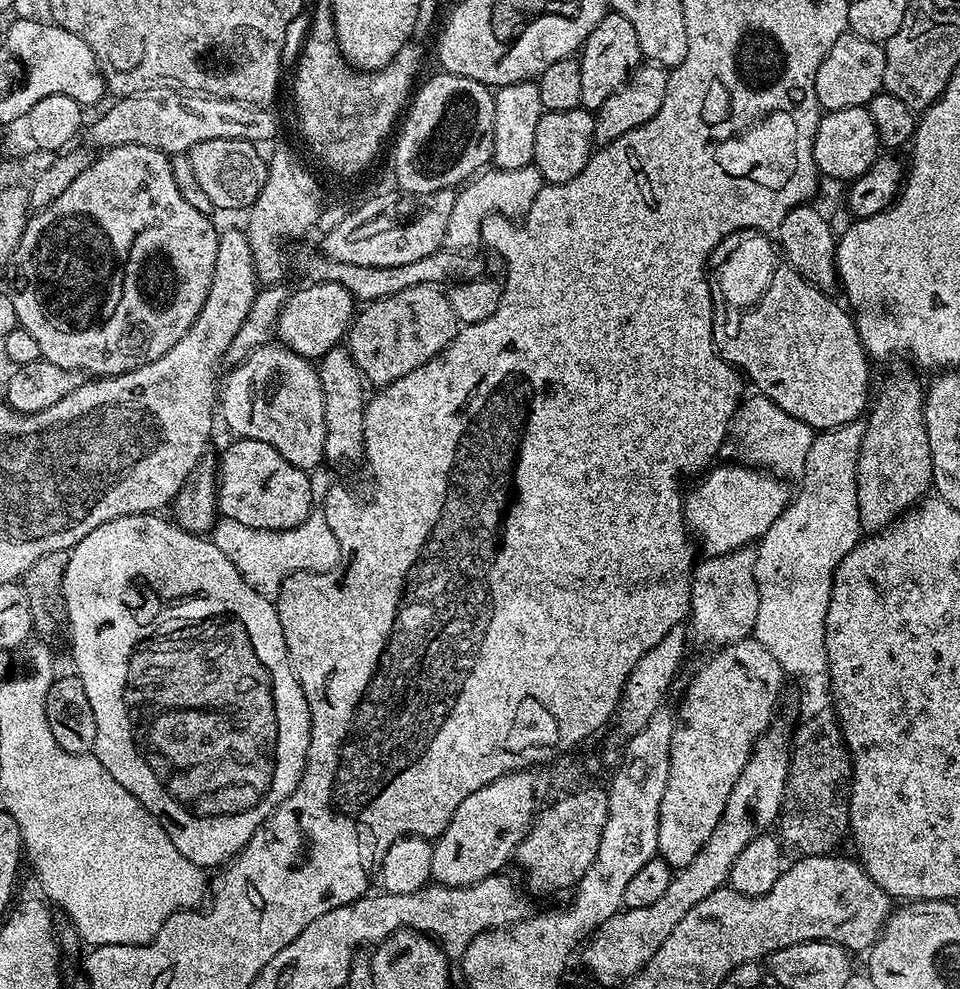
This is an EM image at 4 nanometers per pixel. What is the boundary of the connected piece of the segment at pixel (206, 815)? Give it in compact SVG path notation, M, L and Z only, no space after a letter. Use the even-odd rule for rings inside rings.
M160 514L119 516L102 526L98 526L98 530L90 530L90 534L86 534L86 538L82 538L82 542L78 542L70 549L66 574L64 575L66 632L68 628L69 634L72 635L72 660L76 663L75 675L80 677L82 686L86 690L86 698L90 698L90 710L94 710L94 726L98 726L94 749L94 755L98 758L98 762L102 762L102 766L106 766L106 770L110 774L110 778L114 778L114 782L126 786L126 790L130 790L130 794L134 794L134 798L138 798L138 802L142 802L142 806L146 806L146 810L150 810L150 814L164 827L166 834L170 834L170 842L174 842L174 846L185 858L190 858L190 862L194 862L202 870L209 870L208 868L216 870L227 864L233 856L244 849L246 842L250 842L254 830L258 830L258 826L262 826L266 817L298 786L304 773L306 754L310 746L310 710L306 702L306 694L294 674L292 663L288 657L286 638L282 638L282 622L278 622L275 603L269 597L258 594L258 590L254 590L254 586L250 586L250 582L246 582L246 578L242 578L242 574L238 574L238 570L234 570L234 562L230 562L230 558L226 558L226 554L222 554L222 550L218 550L218 546L214 546L211 538L205 538L194 532L187 532L185 528L181 528L171 519L168 519L169 521L163 520L162 517L163 515Z

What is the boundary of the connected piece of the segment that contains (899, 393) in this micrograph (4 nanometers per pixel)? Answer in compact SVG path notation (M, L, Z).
M896 372L884 385L880 388L880 393L875 393L874 399L870 404L870 411L867 413L866 419L863 421L864 437L862 438L862 446L858 450L858 462L856 463L856 485L858 486L858 514L860 515L860 526L865 533L871 534L881 532L889 527L893 522L900 519L909 508L916 507L921 500L925 499L933 491L932 487L932 459L930 458L930 438L926 434L926 418L924 417L924 394L925 385L920 385L920 380L915 376L917 373L912 372Z

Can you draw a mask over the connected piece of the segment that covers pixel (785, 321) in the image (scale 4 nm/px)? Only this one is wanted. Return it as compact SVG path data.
M777 266L774 270L773 278L770 280L769 288L762 294L761 298L755 305L747 309L743 313L744 316L740 320L740 329L737 330L736 336L732 336L728 340L728 345L723 345L722 355L733 369L739 370L753 384L755 391L759 395L764 396L767 400L773 400L778 406L782 406L782 410L786 410L786 414L790 414L794 418L798 418L802 422L809 424L813 430L823 430L825 428L837 428L843 424L855 424L865 415L866 409L870 404L870 392L868 396L868 364L870 365L870 357L865 352L860 335L856 329L847 307L838 305L832 301L833 297L827 292L819 292L814 285L806 282L806 278L802 278L794 271L793 268L787 266Z

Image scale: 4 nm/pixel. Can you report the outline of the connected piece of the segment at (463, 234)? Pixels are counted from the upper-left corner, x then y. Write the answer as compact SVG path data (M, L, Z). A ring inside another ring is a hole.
M531 163L518 170L493 167L467 181L456 192L454 214L450 214L450 226L446 226L443 247L453 252L471 253L481 247L480 227L488 216L522 218L534 206L534 198L544 189L546 181L536 165Z

